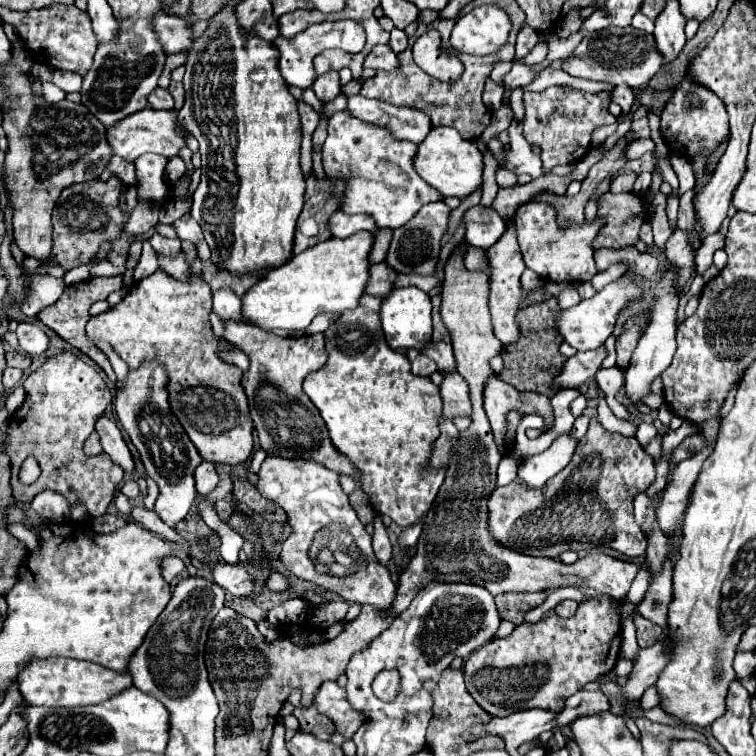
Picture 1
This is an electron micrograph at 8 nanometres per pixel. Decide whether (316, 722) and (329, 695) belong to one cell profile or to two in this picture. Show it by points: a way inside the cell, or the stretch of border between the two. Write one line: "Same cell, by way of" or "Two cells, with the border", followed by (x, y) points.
Two cells, with the border (313, 704), (321, 713), (323, 713), (323, 715), (326, 715), (327, 717), (331, 718), (331, 721), (335, 723), (336, 731)

